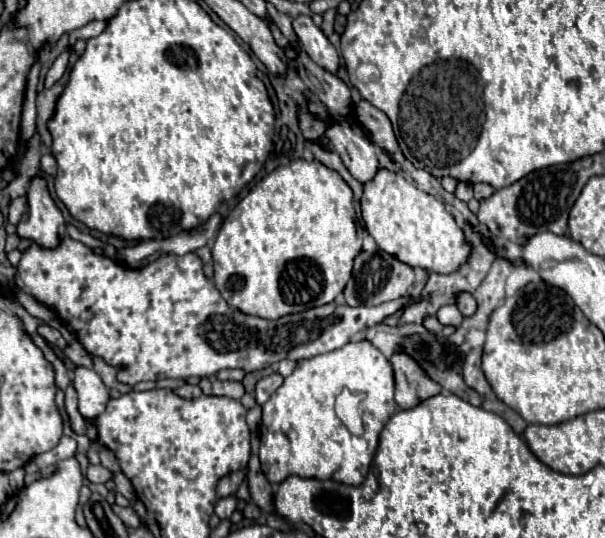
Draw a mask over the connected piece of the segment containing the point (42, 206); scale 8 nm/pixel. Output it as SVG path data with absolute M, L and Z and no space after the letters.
M32 180L26 198L30 206L30 218L28 222L20 222L16 226L18 236L40 244L42 248L58 248L66 234L66 222L46 190L46 180Z

